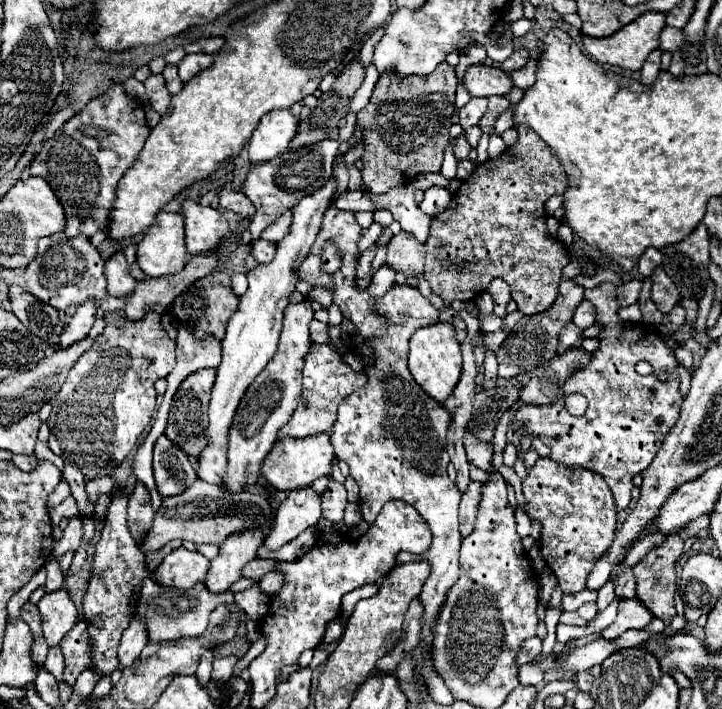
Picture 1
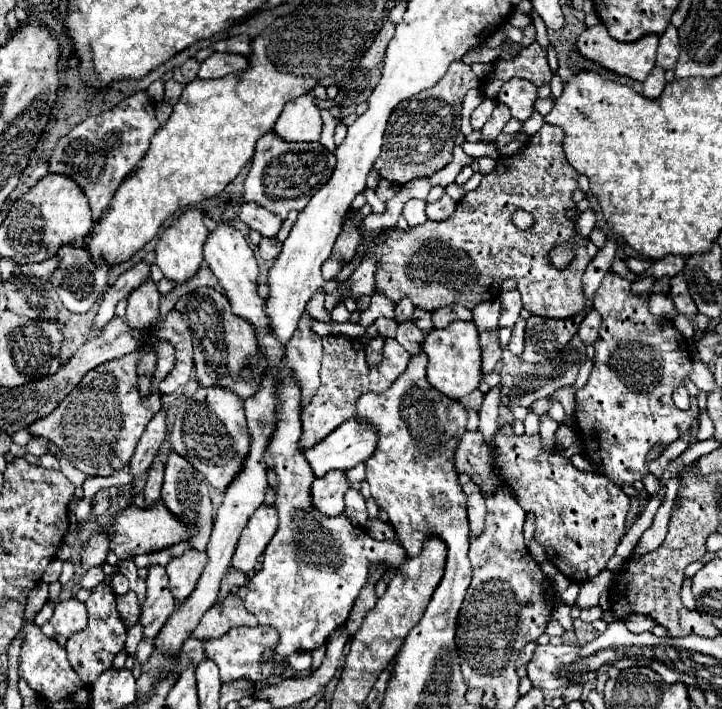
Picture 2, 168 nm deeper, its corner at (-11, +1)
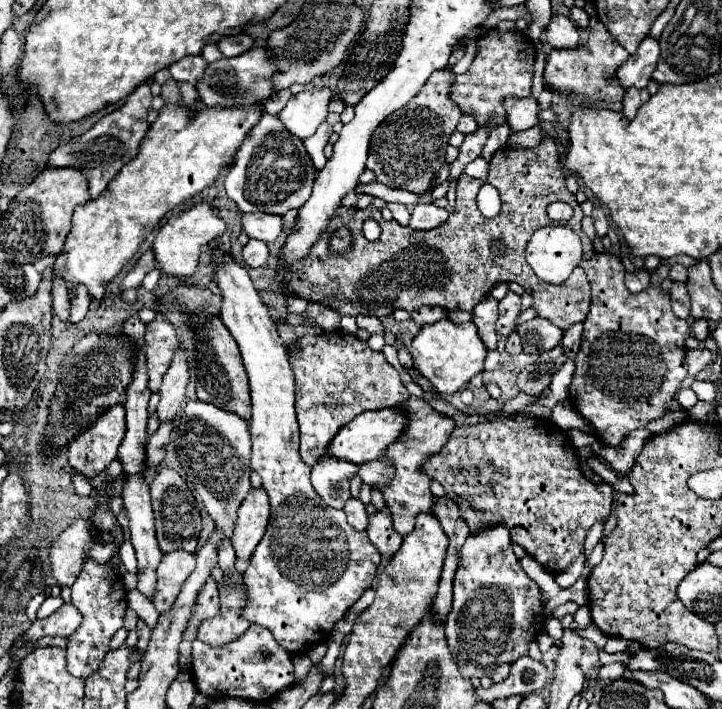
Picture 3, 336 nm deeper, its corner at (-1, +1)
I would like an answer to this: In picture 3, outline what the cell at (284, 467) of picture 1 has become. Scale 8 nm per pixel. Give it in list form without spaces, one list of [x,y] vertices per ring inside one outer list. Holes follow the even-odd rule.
[[[381,408],[381,410],[373,410],[373,412],[363,412],[339,430],[339,434],[333,438],[327,454],[345,458],[353,464],[365,464],[369,460],[377,460],[389,448],[389,444],[393,444],[407,430],[407,422],[409,422],[407,414],[399,414],[399,408]]]

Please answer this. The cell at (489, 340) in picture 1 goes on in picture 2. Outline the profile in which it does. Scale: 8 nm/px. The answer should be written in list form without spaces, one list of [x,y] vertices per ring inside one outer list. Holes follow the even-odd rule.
[[[519,318],[513,326],[513,334],[509,340],[509,352],[515,356],[519,356],[523,352],[523,332],[525,332],[525,320]]]

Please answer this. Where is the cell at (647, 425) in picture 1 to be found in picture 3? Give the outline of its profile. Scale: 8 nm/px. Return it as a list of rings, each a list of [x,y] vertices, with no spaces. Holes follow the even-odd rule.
[[[607,252],[595,254],[581,264],[591,282],[591,310],[583,322],[581,350],[575,356],[575,374],[569,386],[569,400],[575,410],[595,428],[597,438],[607,446],[617,446],[625,434],[637,428],[645,428],[649,420],[663,416],[669,408],[679,408],[673,396],[687,376],[685,364],[685,340],[691,334],[691,324],[681,320],[671,310],[671,298],[659,286],[649,286],[639,294],[631,294],[625,288],[625,268],[617,256]]]

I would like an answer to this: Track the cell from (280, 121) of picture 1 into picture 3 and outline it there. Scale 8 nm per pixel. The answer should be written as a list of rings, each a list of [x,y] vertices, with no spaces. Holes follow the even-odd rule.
[[[321,86],[321,90],[319,88],[305,90],[305,92],[299,92],[289,98],[289,102],[283,108],[283,112],[279,114],[279,118],[291,134],[305,140],[317,130],[319,124],[325,122],[325,118],[329,114],[329,110],[327,110],[329,102],[331,102],[329,86]]]

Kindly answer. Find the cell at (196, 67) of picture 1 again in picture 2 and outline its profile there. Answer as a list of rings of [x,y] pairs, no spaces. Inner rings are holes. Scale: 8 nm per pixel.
[[[211,54],[205,62],[201,62],[199,78],[223,78],[225,74],[241,72],[247,68],[247,56],[241,54]]]

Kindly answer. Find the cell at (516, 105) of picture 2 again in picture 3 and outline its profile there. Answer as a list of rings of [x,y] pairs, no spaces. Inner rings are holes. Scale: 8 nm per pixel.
[[[533,96],[527,98],[507,98],[505,102],[505,110],[507,110],[507,122],[511,126],[513,132],[521,132],[521,130],[529,130],[535,124],[539,124],[539,104]]]

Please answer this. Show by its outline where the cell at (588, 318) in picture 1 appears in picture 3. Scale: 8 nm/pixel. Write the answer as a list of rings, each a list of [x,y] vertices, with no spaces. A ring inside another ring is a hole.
[[[575,324],[575,326],[571,326],[569,330],[565,330],[565,332],[563,332],[563,340],[561,340],[561,344],[563,344],[565,356],[567,356],[567,358],[571,358],[571,360],[575,358],[577,350],[579,350],[581,332],[583,332],[583,326],[581,326],[581,324]]]

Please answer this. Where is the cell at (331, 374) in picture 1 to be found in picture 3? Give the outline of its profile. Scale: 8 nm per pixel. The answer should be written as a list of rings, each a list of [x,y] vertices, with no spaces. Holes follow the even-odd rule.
[[[333,332],[329,334],[305,334],[297,342],[297,354],[291,354],[289,362],[293,366],[295,374],[295,410],[297,410],[297,422],[301,430],[301,458],[307,466],[315,466],[321,456],[325,456],[325,448],[329,448],[329,442],[335,438],[337,430],[341,426],[349,424],[357,414],[365,410],[379,410],[385,406],[399,406],[405,404],[411,396],[405,390],[405,386],[399,380],[399,372],[385,360],[383,352],[373,352],[367,342],[361,342],[355,336]]]

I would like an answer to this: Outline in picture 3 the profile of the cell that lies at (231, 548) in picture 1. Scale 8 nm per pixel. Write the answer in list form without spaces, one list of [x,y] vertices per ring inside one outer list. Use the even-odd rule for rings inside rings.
[[[251,488],[239,508],[239,518],[233,530],[233,548],[237,558],[249,560],[255,546],[265,534],[269,522],[269,498],[263,488]]]

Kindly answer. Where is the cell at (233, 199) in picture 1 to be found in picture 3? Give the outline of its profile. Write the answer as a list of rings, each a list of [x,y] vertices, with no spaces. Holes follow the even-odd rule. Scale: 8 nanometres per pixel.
[[[243,214],[241,218],[243,232],[249,234],[249,238],[261,240],[261,242],[273,242],[281,230],[283,230],[283,218],[273,216],[273,214]]]

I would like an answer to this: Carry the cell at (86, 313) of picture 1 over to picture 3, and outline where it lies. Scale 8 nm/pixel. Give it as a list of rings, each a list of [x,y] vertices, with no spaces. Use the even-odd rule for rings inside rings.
[[[147,250],[147,252],[139,258],[139,262],[127,272],[127,276],[125,276],[125,280],[123,280],[123,290],[139,288],[139,286],[143,284],[145,274],[147,274],[149,270],[153,270],[155,266],[157,266],[157,262],[155,262],[155,258],[153,258],[153,252]],[[147,264],[149,264],[149,268],[147,268]]]

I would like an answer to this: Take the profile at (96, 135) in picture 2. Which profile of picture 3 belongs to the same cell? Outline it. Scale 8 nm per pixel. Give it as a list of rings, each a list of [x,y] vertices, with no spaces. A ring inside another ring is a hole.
[[[141,84],[125,100],[125,104],[121,108],[117,108],[111,114],[103,116],[85,134],[73,138],[67,144],[63,144],[57,150],[53,150],[51,156],[49,156],[49,168],[69,168],[69,166],[79,168],[87,176],[87,180],[89,180],[91,198],[101,196],[101,192],[107,188],[107,184],[111,182],[111,178],[123,168],[123,164],[129,162],[129,160],[133,160],[137,156],[139,144],[141,144],[143,136],[149,130],[147,112],[149,112],[149,106],[151,106],[151,98],[153,96],[151,96],[149,84]]]

